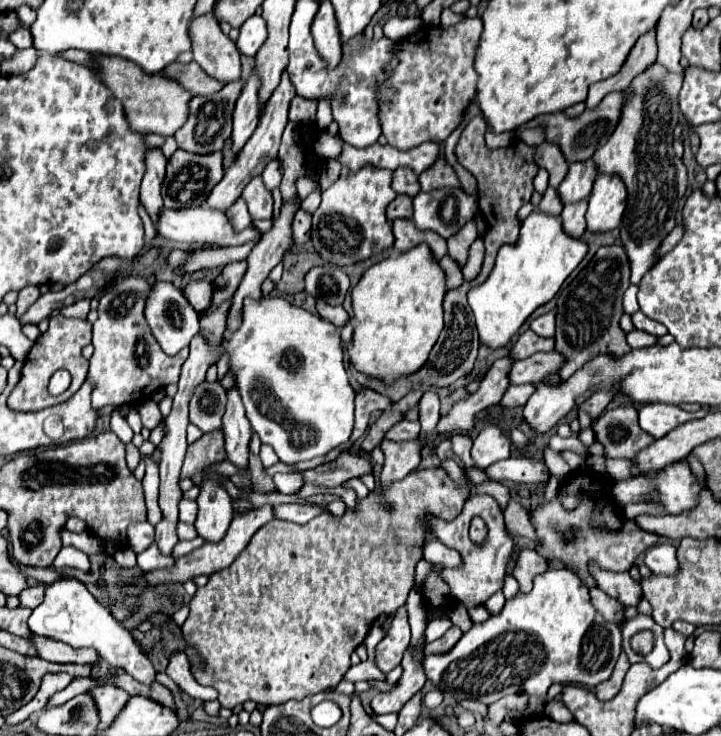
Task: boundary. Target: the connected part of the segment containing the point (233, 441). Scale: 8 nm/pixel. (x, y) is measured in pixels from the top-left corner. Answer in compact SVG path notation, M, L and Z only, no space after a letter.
M237 388L227 392L227 410L223 416L223 434L225 434L225 452L227 460L235 464L239 470L247 470L249 466L249 442L253 436L251 422L247 422L241 398Z

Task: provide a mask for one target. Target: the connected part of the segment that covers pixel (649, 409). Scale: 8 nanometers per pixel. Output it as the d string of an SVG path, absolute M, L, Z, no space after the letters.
M647 404L639 408L639 426L651 434L653 438L663 438L665 434L669 434L675 426L695 420L695 418L703 418L705 412L683 412L673 404Z

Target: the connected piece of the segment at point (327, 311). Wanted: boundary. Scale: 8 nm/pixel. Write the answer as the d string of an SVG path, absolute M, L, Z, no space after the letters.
M317 300L317 314L325 320L329 320L331 324L347 324L349 316L345 312L343 306L329 306L323 300Z

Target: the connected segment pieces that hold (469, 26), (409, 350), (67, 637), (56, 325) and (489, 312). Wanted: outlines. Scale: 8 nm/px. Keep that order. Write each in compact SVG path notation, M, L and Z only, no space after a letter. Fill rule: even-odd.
M467 18L449 28L423 24L415 34L397 42L399 64L391 72L387 72L387 78L379 86L381 88L379 124L381 124L381 134L391 146L399 150L411 150L421 142L445 142L447 136L461 124L467 106L475 98L477 72L473 68L473 58L481 32L483 32L481 18Z
M415 246L409 252L389 256L383 262L371 266L359 280L359 284L351 292L353 300L353 342L349 346L349 360L355 370L365 374L367 378L375 378L387 386L395 384L395 380L413 374L419 370L439 338L443 330L443 296L445 296L445 272L433 262L429 248Z
M65 576L65 578L57 580L55 584L47 586L43 604L39 604L33 610L33 614L29 616L29 630L33 634L37 634L37 636L45 636L45 638L65 642L65 644L69 644L73 648L91 646L91 648L95 648L99 652L99 656L109 666L125 670L137 682L143 682L143 684L155 682L157 672L155 672L151 660L143 652L135 652L135 648L131 648L131 644L137 646L131 632L125 626L121 626L109 614L109 610L103 604L99 604L95 600L95 596L87 590L87 586L83 582L79 582L77 578Z
M53 316L49 318L49 330L45 334L41 334L37 338L37 342L33 344L31 352L27 354L27 360L21 368L21 378L17 382L17 386L13 388L13 392L7 398L7 404L11 410L19 410L19 412L37 412L43 408L49 408L53 404L61 404L65 400L69 400L85 382L87 378L87 366L89 362L83 358L81 350L87 344L91 344L92 324L87 320L79 320L79 318L65 318L65 316ZM57 370L69 370L69 374L73 376L73 382L69 386L67 392L63 392L61 396L51 396L47 394L47 384L49 378L57 372Z
M533 210L521 224L517 244L503 246L487 282L469 292L469 306L475 314L481 344L489 348L505 346L521 324L559 292L565 278L585 258L587 250L589 248L583 238L571 238L563 232L561 216Z

